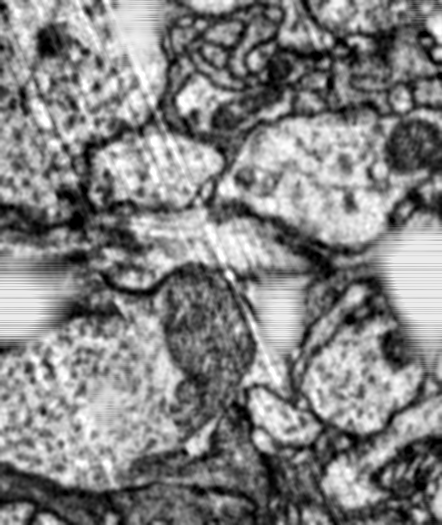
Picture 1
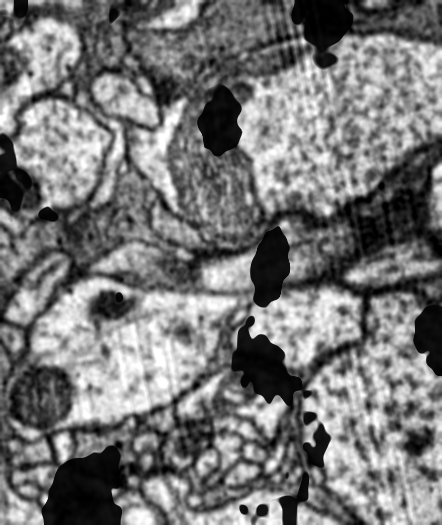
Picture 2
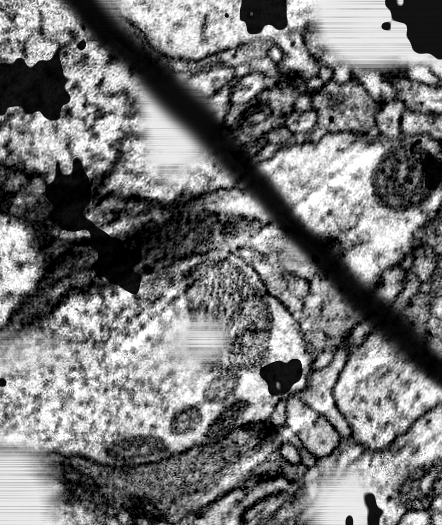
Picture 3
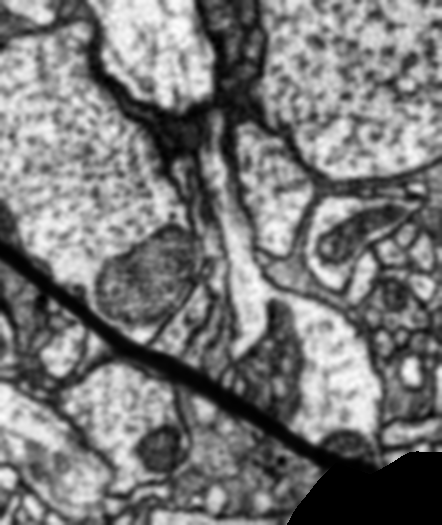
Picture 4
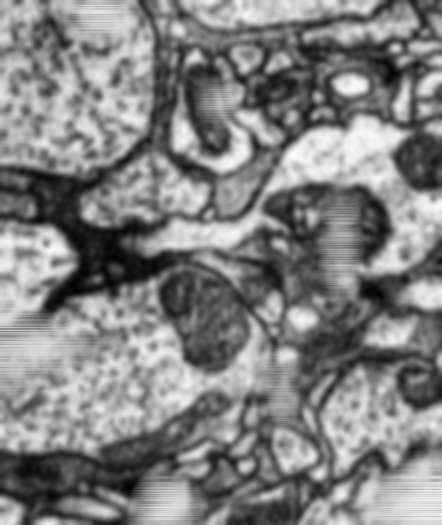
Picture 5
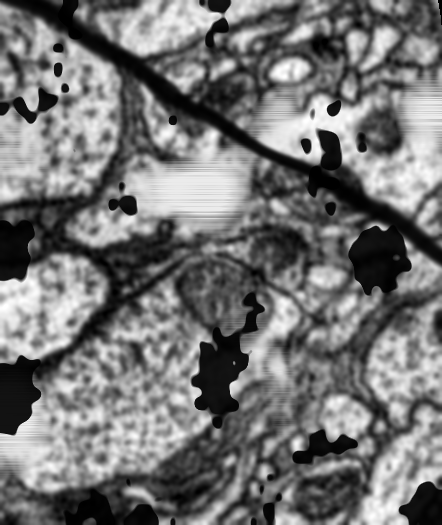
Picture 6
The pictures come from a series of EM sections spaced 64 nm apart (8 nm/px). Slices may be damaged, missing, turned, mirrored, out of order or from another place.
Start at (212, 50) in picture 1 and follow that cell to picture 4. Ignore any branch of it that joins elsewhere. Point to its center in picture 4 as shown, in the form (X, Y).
(409, 231)

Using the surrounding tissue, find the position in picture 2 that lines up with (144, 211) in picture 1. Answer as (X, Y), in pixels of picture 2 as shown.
(296, 286)

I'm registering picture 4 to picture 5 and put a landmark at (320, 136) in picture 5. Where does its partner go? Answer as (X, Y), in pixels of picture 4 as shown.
(356, 349)

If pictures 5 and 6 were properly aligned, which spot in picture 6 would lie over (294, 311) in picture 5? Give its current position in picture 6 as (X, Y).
(314, 274)

